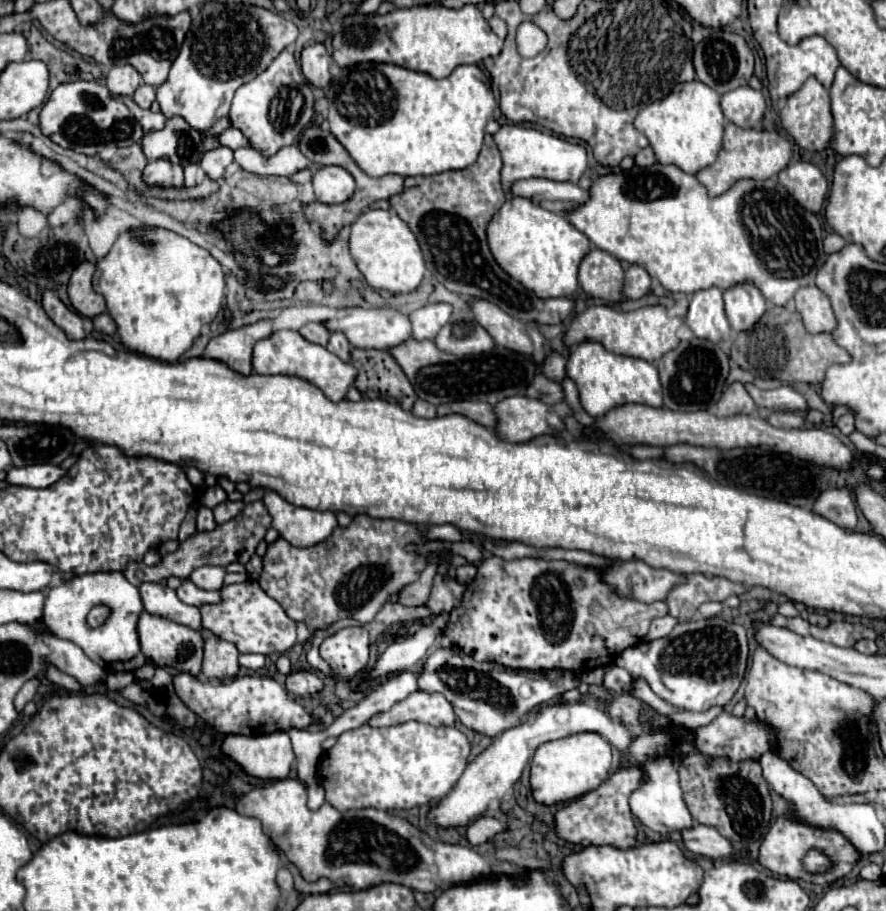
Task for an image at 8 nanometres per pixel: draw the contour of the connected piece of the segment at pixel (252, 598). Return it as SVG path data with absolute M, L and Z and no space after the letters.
M247 581L239 585L227 585L221 589L221 603L217 605L203 605L199 607L201 611L201 623L203 629L211 631L213 635L231 641L237 645L241 653L261 653L261 655L271 655L271 653L285 653L287 649L293 647L297 641L297 631L293 619L285 615L281 605L271 599L257 581Z

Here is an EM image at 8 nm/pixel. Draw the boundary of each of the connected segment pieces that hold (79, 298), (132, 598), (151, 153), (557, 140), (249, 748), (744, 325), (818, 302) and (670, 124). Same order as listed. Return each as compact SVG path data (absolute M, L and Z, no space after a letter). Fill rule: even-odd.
M83 261L69 279L67 295L71 305L77 309L83 317L95 317L99 313L105 313L105 301L101 295L97 295L91 287L91 279L95 273L95 263Z
M91 573L79 575L69 581L63 581L57 587L49 587L45 595L45 625L49 631L61 639L69 639L77 643L85 655L101 665L105 671L135 671L145 665L145 655L139 649L137 637L137 619L143 611L143 603L139 597L139 589L133 587L121 573ZM97 603L105 603L111 607L111 617L97 629L89 629L85 625L85 617L89 609Z
M169 117L167 123L165 123L165 129L159 129L159 131L153 131L153 133L147 133L143 139L141 139L141 149L145 153L145 157L149 161L153 159L169 159L171 163L179 163L179 165L187 165L187 163L197 163L203 155L203 135L201 131L193 129L183 117Z
M503 125L495 135L493 135L501 157L503 157L503 171L501 171L501 183L505 193L511 191L511 185L521 181L521 179L531 179L531 177L545 177L553 181L571 181L577 183L579 177L587 169L587 151L583 145L569 143L561 137L541 133L537 129L521 127L521 125Z
M285 731L257 737L227 735L221 753L235 761L247 775L259 779L287 779L293 763L293 749Z
M741 283L733 289L723 291L723 297L725 297L725 311L729 323L735 331L751 329L767 309L759 289L749 283Z
M815 285L801 287L795 293L795 307L809 333L833 333L837 327L837 317L829 297L825 297L825 293L821 293Z
M701 81L681 83L675 85L665 99L645 107L637 115L635 127L649 139L661 165L677 165L681 171L695 175L703 167L711 165L723 147L725 117L719 101L721 95Z

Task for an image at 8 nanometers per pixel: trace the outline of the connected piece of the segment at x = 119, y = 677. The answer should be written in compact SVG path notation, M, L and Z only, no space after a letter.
M109 673L107 675L107 681L105 681L105 685L107 685L107 689L109 691L121 691L121 689L125 689L127 685L131 685L133 683L133 673Z

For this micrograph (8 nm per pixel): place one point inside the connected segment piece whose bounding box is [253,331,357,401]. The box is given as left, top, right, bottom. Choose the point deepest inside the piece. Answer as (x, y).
(287, 352)

